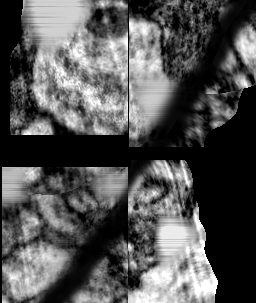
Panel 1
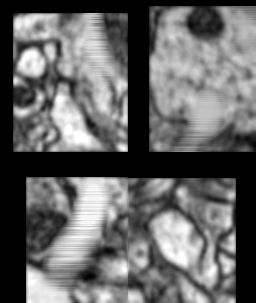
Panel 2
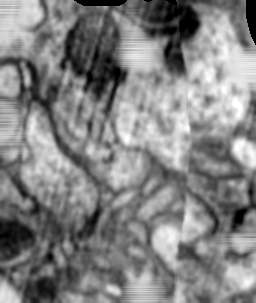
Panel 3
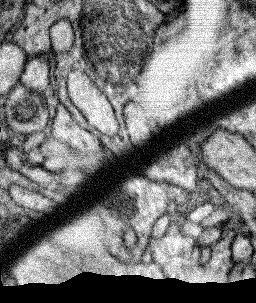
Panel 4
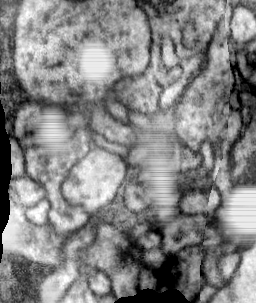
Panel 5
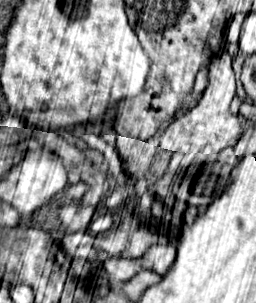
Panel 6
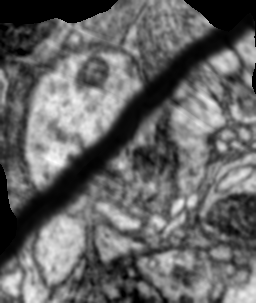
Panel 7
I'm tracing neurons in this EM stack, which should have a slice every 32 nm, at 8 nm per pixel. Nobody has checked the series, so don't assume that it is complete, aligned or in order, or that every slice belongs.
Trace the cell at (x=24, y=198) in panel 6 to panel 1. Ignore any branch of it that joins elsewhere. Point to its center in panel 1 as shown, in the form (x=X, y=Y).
(x=34, y=268)

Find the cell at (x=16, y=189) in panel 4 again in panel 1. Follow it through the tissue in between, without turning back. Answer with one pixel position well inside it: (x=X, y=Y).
(x=151, y=193)

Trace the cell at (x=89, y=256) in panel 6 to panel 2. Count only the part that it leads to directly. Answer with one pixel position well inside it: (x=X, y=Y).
(x=133, y=297)

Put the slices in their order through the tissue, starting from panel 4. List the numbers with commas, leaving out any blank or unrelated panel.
4, 7, 1, 2, 5, 3, 6

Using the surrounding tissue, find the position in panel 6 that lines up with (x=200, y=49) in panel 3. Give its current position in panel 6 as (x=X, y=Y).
(x=54, y=29)

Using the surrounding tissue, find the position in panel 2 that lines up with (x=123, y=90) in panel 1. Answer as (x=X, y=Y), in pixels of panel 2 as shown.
(x=198, y=86)

